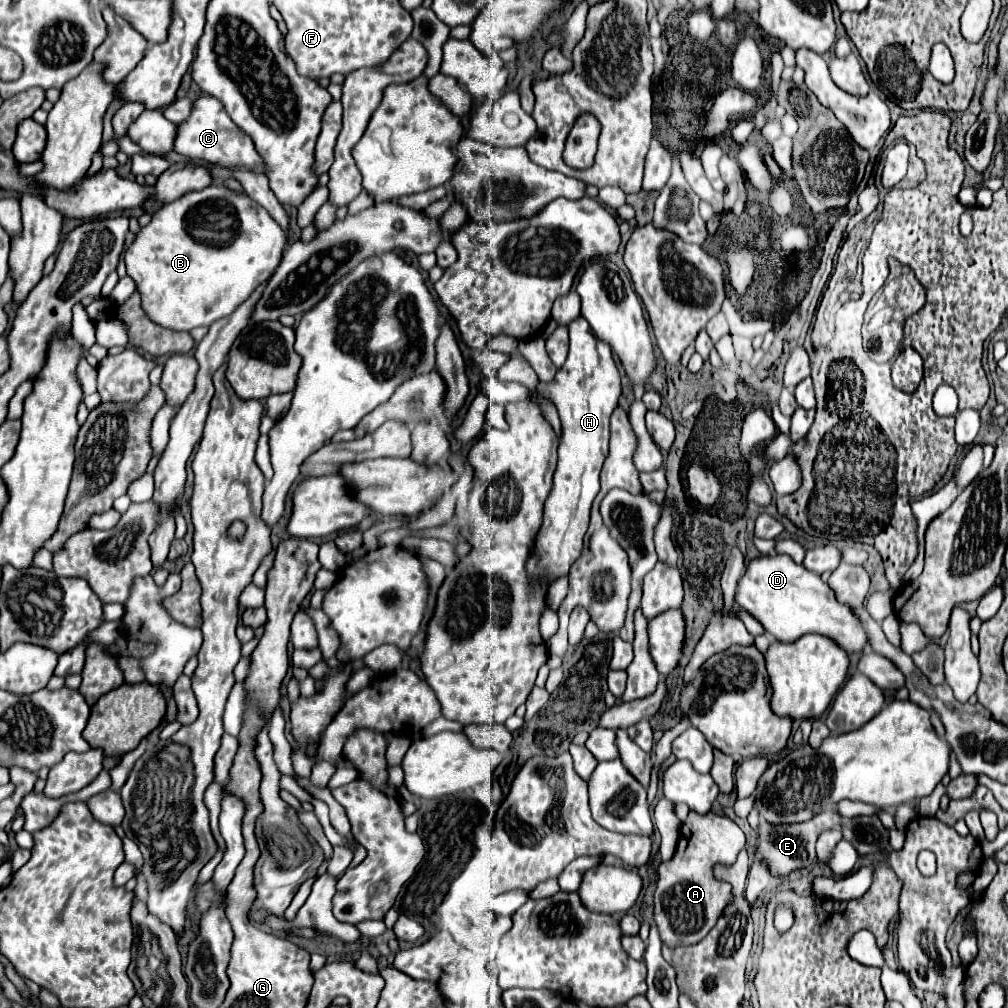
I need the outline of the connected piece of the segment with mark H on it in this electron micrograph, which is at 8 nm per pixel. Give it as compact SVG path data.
M578 316L576 320L572 320L568 324L568 332L570 332L568 358L566 358L564 366L558 370L554 382L548 384L548 394L552 396L548 400L554 402L554 406L558 408L560 420L562 420L562 438L560 438L560 446L558 446L558 468L554 474L554 486L552 486L552 492L544 506L544 522L542 522L542 528L536 538L534 554L526 564L526 570L534 578L536 576L560 578L560 576L568 574L570 566L578 560L578 556L582 552L582 540L584 540L588 520L590 520L590 506L592 506L594 496L598 494L598 488L600 488L598 476L600 476L600 470L602 470L602 464L604 464L606 452L608 452L610 412L614 412L614 408L618 406L618 396L620 396L620 374L614 364L610 346L602 344L602 340L598 340L598 336L594 336L594 332L590 332L590 324L586 324L586 320L582 316Z

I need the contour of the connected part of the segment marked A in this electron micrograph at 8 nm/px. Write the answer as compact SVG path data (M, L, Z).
M696 812L688 814L688 818L684 820L684 824L680 828L680 840L678 840L676 854L672 856L672 860L660 864L658 890L654 896L654 918L656 918L662 942L666 942L672 948L698 944L714 928L718 916L722 914L722 910L726 906L730 906L730 900L734 900L734 898L730 892L730 884L714 878L712 866L714 864L732 864L742 848L744 848L744 832L730 818L716 816L714 812L710 812L706 816L700 816Z

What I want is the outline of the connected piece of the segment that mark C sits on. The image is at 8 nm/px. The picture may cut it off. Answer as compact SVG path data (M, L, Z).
M200 96L194 102L190 118L178 126L178 136L174 142L174 150L178 154L184 154L192 160L204 160L212 166L222 166L226 170L236 170L236 168L248 168L254 174L266 174L266 164L262 156L258 156L254 142L250 136L246 136L226 114L224 106L220 100L212 96Z

